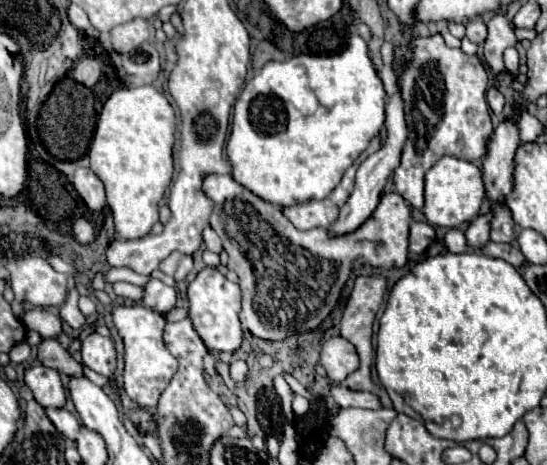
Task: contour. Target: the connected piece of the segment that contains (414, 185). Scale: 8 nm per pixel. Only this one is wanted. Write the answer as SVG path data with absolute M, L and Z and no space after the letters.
M429 35L425 39L417 39L413 45L413 59L405 73L401 75L401 95L405 101L405 119L409 137L403 149L401 165L393 173L393 183L397 193L415 209L423 209L423 175L443 157L455 155L465 161L481 159L487 151L487 139L493 133L491 125L491 109L485 101L487 93L487 71L481 65L479 57L467 57L461 49L449 49L441 35Z

